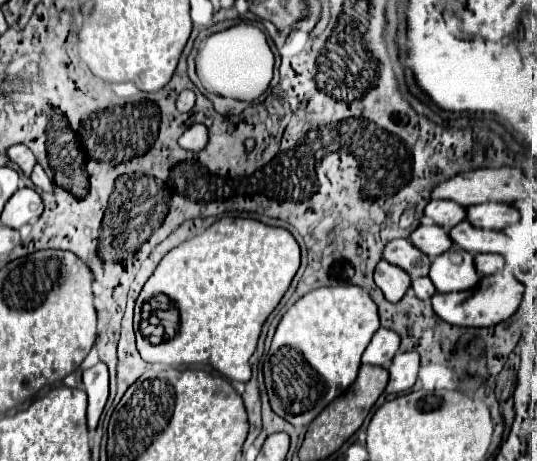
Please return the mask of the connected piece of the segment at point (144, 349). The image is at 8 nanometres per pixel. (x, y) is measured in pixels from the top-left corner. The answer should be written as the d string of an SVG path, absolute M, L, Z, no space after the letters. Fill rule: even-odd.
M223 217L215 221L205 233L177 245L171 249L153 275L147 279L139 303L147 303L155 295L165 295L179 309L179 329L171 339L159 343L137 341L137 349L147 363L165 363L165 365L183 365L183 363L207 363L221 371L231 381L247 383L251 377L249 357L257 347L261 327L269 313L277 307L285 295L291 279L299 269L301 251L297 241L287 229L269 227L255 219L241 217Z

